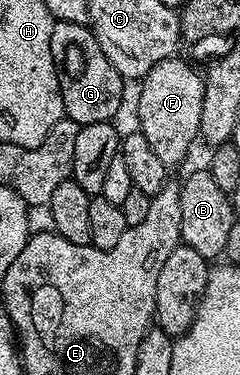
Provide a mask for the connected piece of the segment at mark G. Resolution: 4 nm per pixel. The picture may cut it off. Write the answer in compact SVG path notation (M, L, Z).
M55 21L52 28L52 56L58 69L62 103L66 109L65 117L79 126L117 119L118 109L122 106L124 79L116 72L116 68L112 68L108 56L104 56L89 25Z

